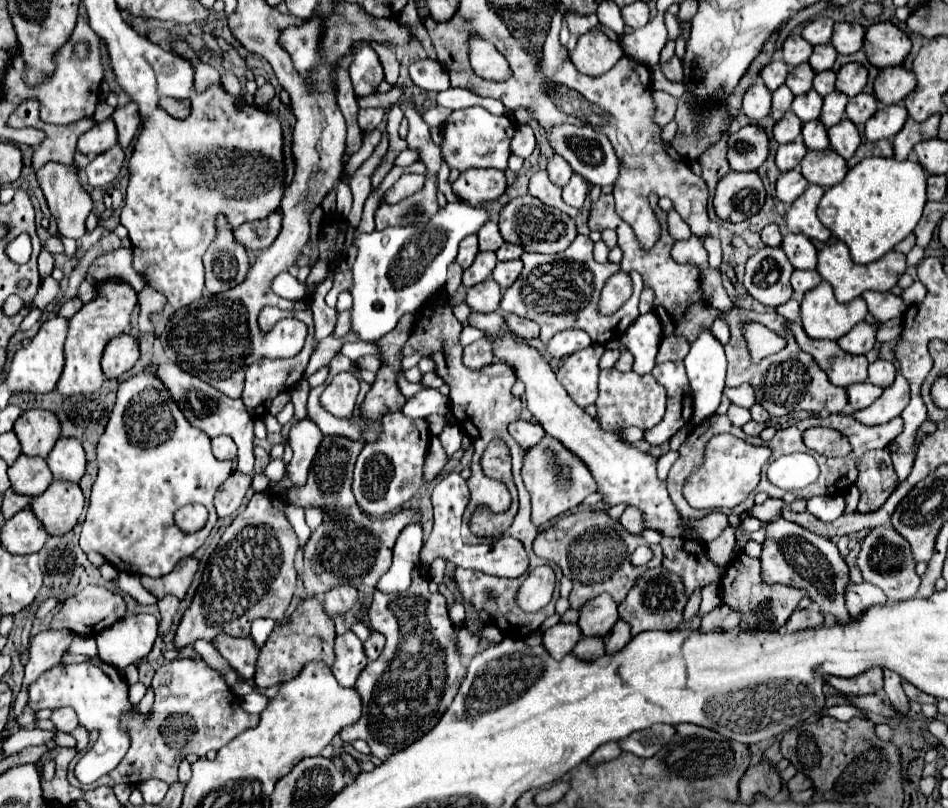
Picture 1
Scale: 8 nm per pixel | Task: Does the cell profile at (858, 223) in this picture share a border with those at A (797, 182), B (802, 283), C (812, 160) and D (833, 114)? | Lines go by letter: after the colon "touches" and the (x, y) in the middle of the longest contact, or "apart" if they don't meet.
A: apart
B: apart
C: touches (839, 182)
D: apart

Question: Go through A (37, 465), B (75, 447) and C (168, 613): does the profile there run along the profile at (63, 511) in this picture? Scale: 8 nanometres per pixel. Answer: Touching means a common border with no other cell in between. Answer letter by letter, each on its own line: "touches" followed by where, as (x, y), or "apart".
A: touches (44, 491)
B: touches (65, 481)
C: apart

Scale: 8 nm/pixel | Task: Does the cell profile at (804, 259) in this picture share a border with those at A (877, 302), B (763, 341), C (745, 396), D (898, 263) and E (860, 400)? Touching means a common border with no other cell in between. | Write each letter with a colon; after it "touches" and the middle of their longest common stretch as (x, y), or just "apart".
A: apart
B: apart
C: apart
D: touches (816, 260)
E: apart

